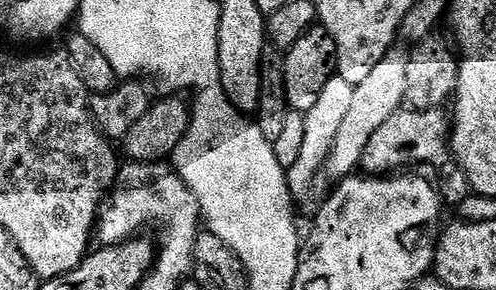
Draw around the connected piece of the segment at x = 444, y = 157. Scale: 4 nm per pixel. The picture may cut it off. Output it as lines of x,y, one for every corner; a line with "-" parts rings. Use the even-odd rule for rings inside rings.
402,107
371,135
371,143
367,143
367,151
363,151
363,159
359,166
365,175
393,175
405,171
408,165
434,165
437,169
445,169
445,189
443,185
443,201
446,206
459,207
463,199
471,195
469,180
457,158
451,155
451,117
444,108
411,109

